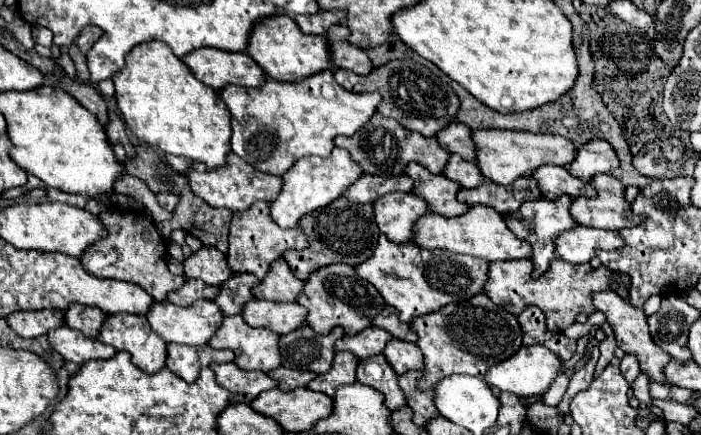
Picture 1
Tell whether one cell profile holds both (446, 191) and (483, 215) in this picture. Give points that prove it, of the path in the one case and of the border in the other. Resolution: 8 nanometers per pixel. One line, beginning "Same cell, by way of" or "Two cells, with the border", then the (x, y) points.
Two cells, with the border (429, 210), (432, 210), (434, 213), (443, 215), (444, 217), (455, 217), (467, 213), (468, 209), (470, 209), (470, 206)

